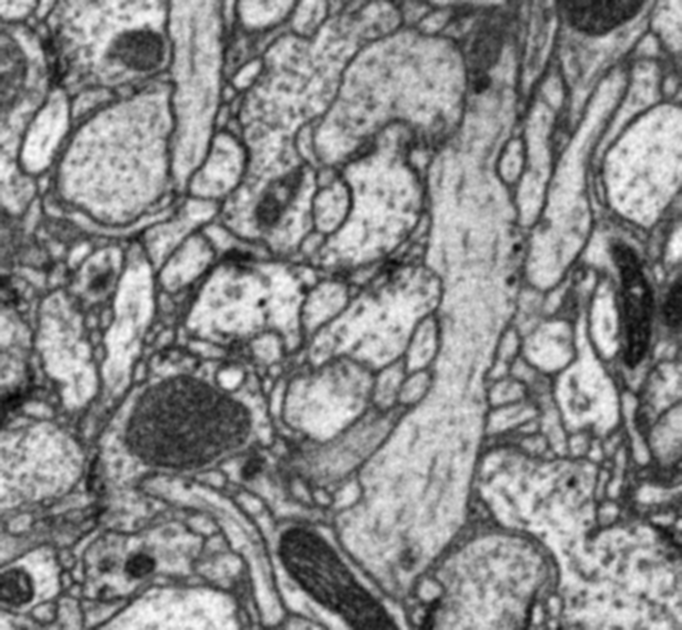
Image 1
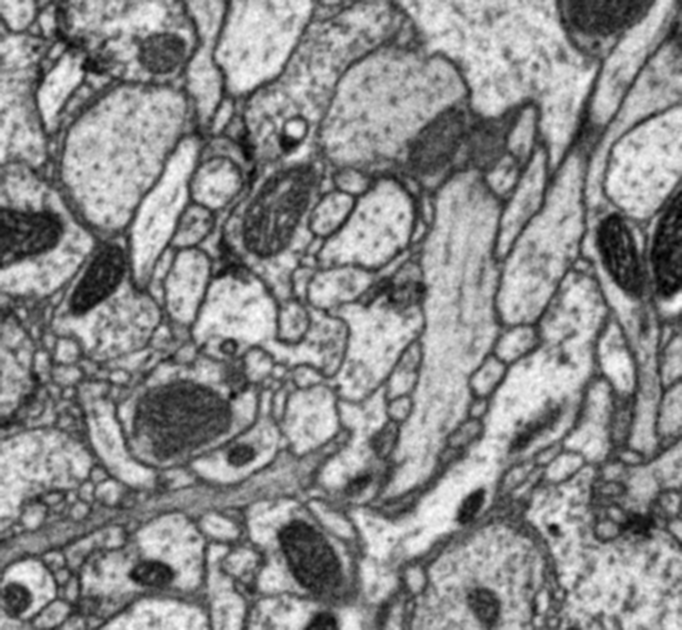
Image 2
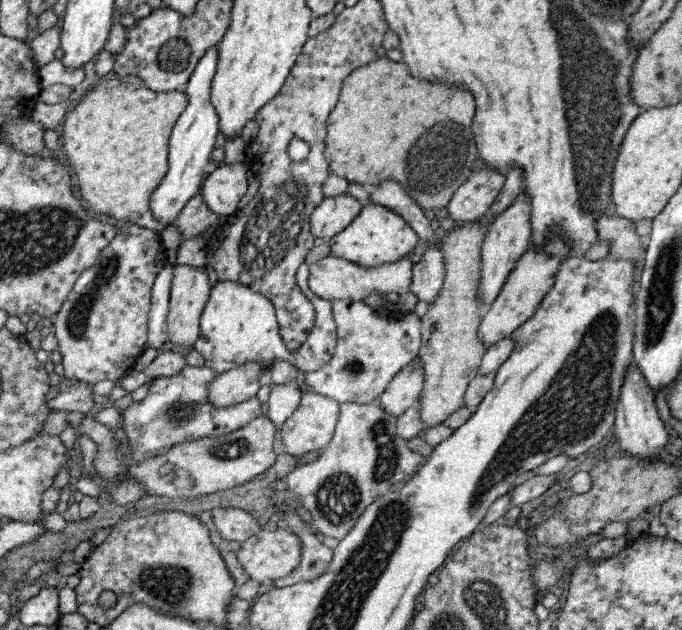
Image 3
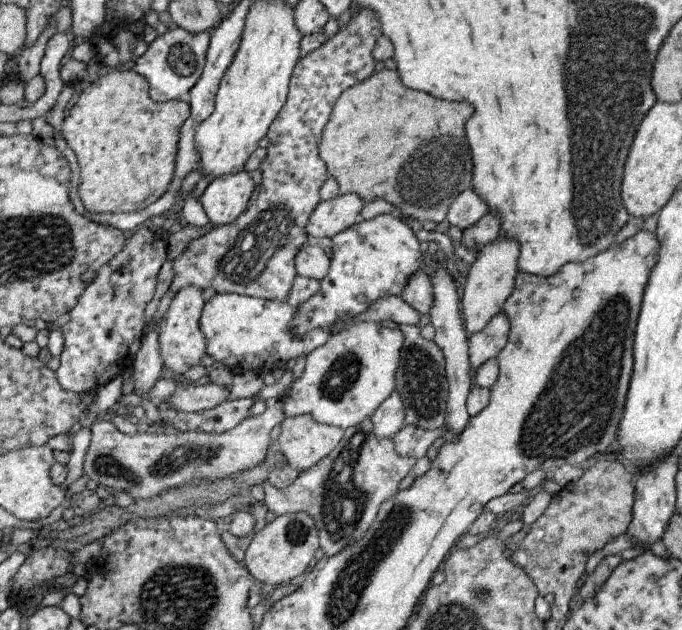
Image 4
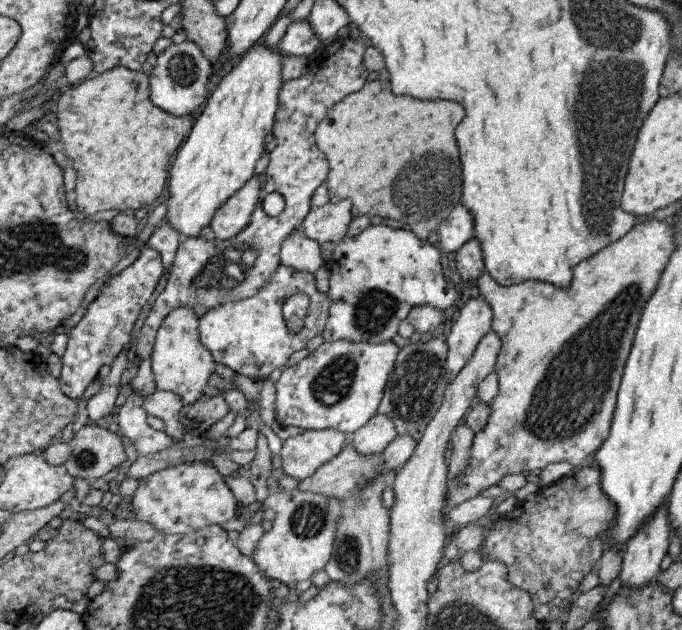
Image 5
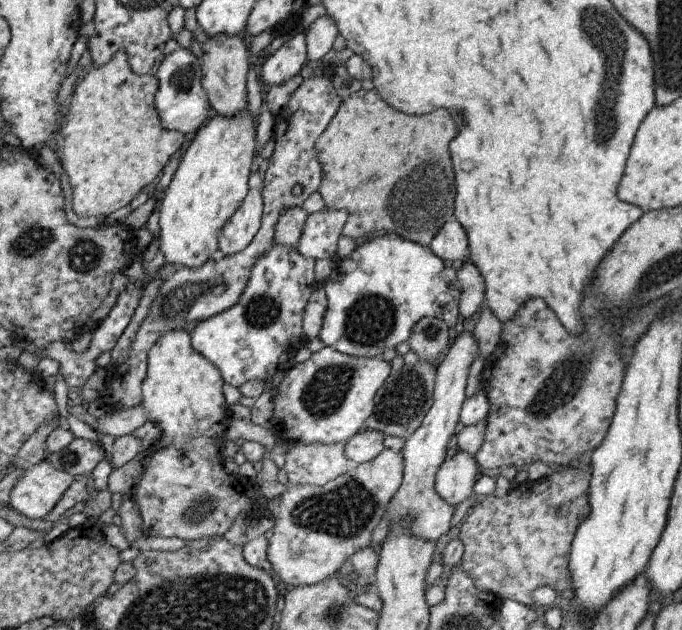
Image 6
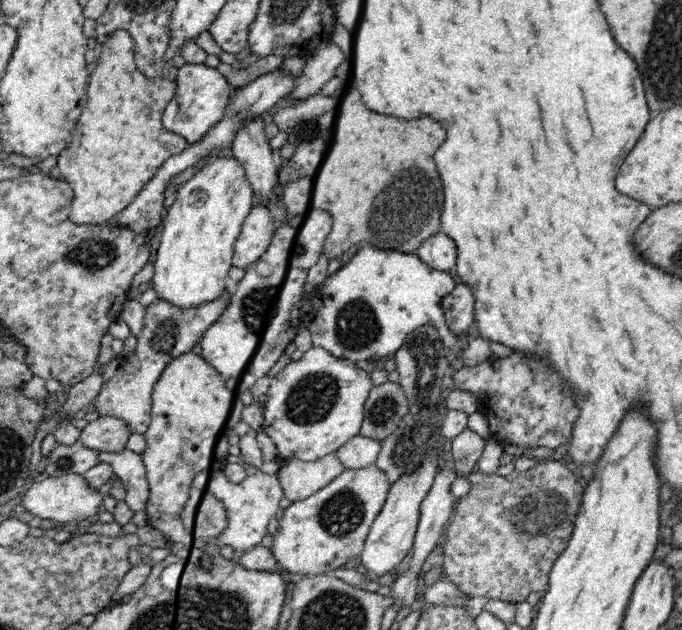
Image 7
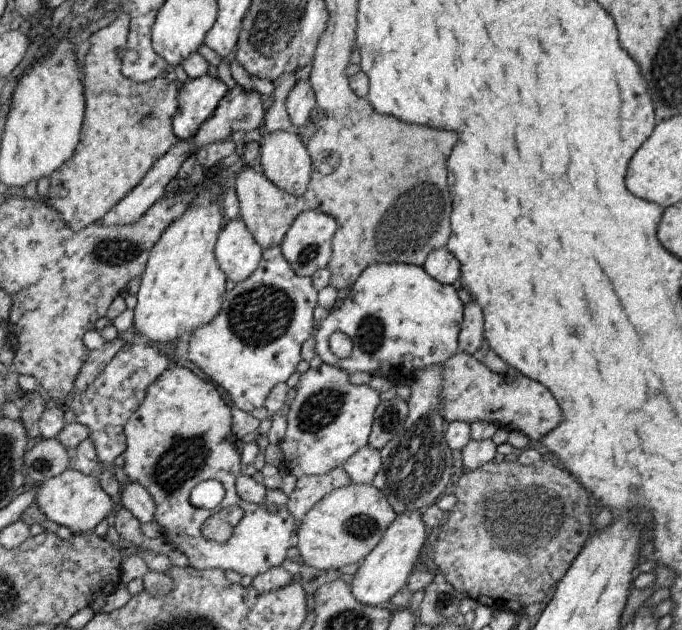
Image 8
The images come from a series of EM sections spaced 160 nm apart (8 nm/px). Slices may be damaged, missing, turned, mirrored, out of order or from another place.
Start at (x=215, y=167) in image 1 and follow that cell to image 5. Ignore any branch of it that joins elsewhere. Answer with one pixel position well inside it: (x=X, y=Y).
(x=228, y=220)

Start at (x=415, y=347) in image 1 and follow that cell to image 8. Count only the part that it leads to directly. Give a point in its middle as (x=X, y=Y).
(x=361, y=468)

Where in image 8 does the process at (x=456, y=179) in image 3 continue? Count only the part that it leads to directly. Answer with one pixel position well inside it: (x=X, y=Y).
(x=382, y=181)

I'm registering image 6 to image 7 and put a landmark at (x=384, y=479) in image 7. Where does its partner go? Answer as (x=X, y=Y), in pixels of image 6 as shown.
(x=392, y=481)

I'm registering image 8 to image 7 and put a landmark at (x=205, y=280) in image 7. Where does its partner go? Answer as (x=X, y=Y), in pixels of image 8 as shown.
(x=196, y=278)

